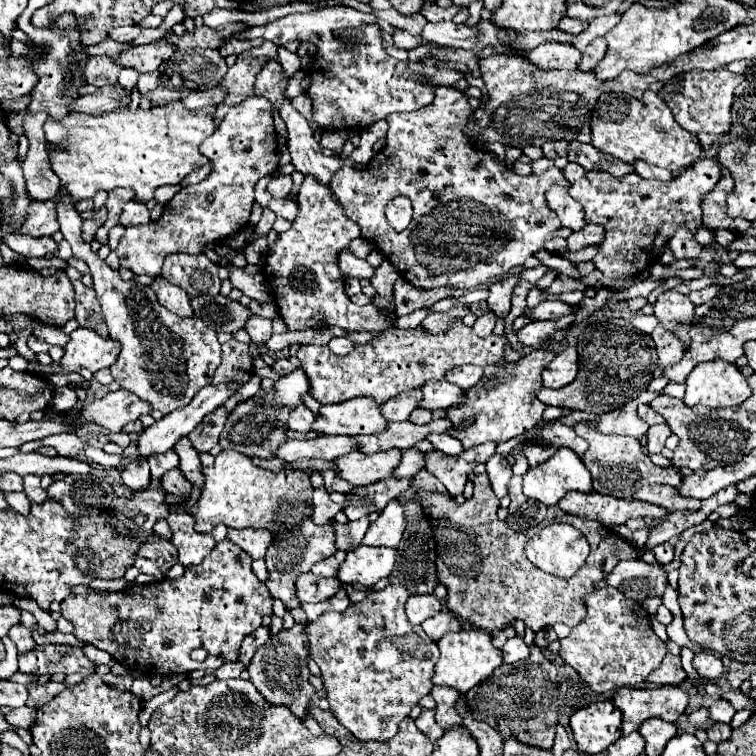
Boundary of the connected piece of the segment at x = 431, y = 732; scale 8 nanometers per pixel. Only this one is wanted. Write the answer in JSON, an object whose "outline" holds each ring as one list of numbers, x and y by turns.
{"outline":[[422,710,422,714,416,718,416,726,418,726,424,734,428,734,432,742,438,740,438,738,444,734,444,730,436,724,434,714,436,714,434,710]]}

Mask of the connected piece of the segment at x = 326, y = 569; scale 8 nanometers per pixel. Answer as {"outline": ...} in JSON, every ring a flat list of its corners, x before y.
{"outline":[[338,550,334,556,330,556,330,558,322,560,322,562,318,562,318,564,314,564,312,572,316,576,320,576,320,578,336,578,336,572,340,570,340,564,344,562,344,556,346,556,346,552]]}

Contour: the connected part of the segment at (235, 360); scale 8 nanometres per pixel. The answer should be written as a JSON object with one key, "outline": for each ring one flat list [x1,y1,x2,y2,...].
{"outline":[[228,340,222,344,222,364,216,368,214,382,236,380,244,384,252,376,252,358,248,356,248,344]]}

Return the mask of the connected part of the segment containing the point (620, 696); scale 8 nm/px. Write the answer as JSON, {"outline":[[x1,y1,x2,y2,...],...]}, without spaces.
{"outline":[[678,686,620,688,612,702,622,712,622,734,630,734,648,718,676,722,688,706,688,694]]}

